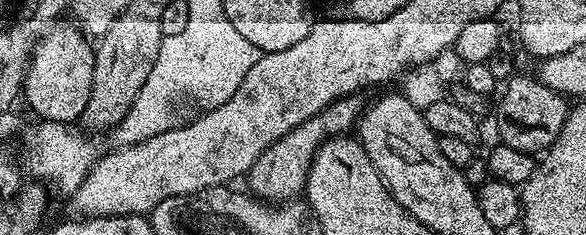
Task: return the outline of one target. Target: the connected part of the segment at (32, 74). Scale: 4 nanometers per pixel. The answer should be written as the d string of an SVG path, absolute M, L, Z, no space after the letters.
M65 22L54 23L53 28L34 47L29 69L25 72L23 99L29 102L38 120L72 124L80 120L91 97L95 47L76 22Z

